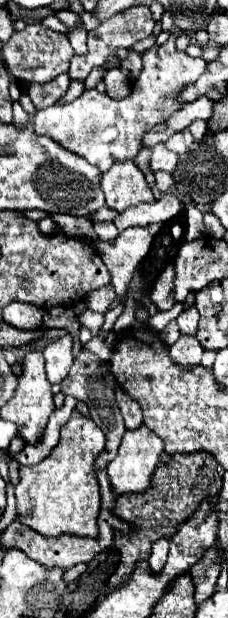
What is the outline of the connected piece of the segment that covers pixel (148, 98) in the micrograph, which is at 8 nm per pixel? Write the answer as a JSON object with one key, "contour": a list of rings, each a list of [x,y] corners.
{"contour":[[[177,34],[161,46],[151,46],[141,54],[143,70],[131,86],[131,94],[115,100],[107,92],[97,92],[95,88],[85,90],[73,102],[57,102],[35,114],[35,132],[59,140],[63,148],[69,148],[95,164],[101,172],[107,172],[117,160],[133,160],[143,144],[143,136],[167,116],[179,110],[181,90],[193,84],[207,68],[203,58],[191,58],[187,52],[177,50]]]}

